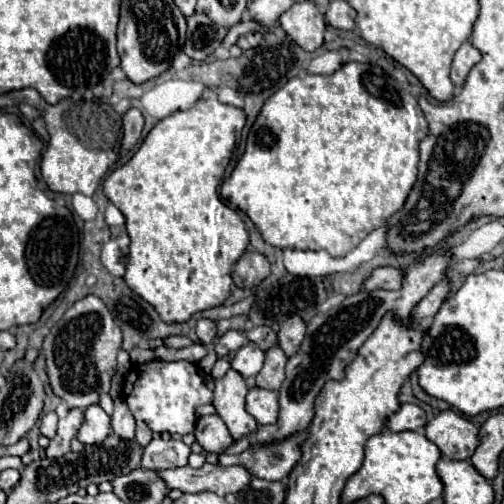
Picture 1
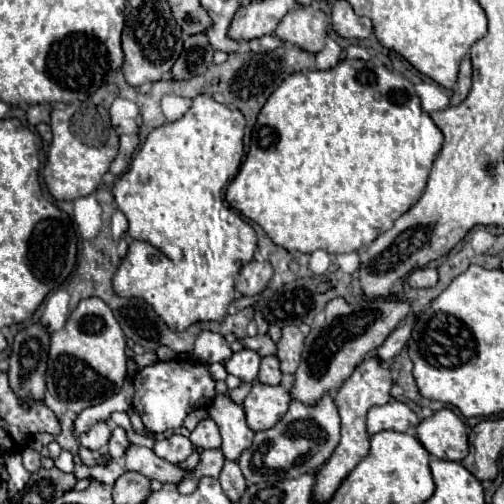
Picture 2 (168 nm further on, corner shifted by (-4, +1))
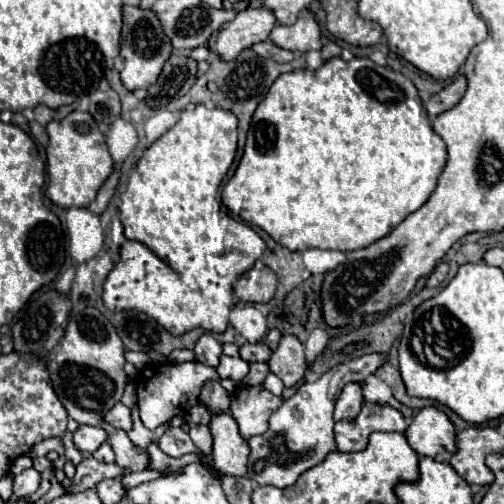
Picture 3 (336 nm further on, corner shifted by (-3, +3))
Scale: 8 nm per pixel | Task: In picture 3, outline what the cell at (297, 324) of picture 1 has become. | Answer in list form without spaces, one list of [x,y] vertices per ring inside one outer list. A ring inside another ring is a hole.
[[[283,335],[267,365],[271,373],[275,373],[285,383],[285,387],[297,385],[307,369],[303,343],[295,335]]]

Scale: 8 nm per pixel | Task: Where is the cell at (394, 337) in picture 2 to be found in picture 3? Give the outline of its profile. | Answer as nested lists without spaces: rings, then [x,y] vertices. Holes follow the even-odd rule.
[[[363,355],[359,359],[351,359],[347,363],[335,365],[327,373],[323,373],[315,383],[303,383],[297,393],[283,401],[283,405],[271,415],[269,429],[261,435],[249,439],[249,465],[247,477],[255,479],[259,485],[273,485],[285,489],[297,481],[301,473],[311,469],[313,465],[321,463],[327,453],[335,451],[335,437],[333,437],[333,407],[337,399],[337,391],[341,391],[347,383],[363,383],[369,375],[381,367],[385,355]]]

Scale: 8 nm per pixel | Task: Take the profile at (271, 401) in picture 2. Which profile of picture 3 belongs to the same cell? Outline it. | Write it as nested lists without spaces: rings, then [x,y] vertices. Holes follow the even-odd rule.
[[[263,385],[241,387],[231,397],[231,415],[239,425],[243,439],[261,435],[267,429],[267,421],[273,411],[281,407],[283,399],[275,397]]]

